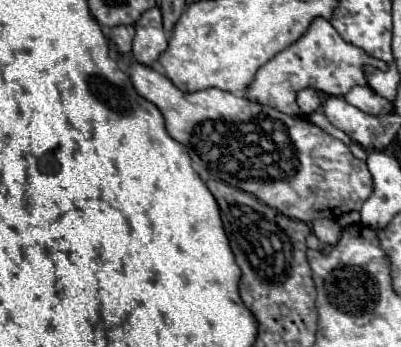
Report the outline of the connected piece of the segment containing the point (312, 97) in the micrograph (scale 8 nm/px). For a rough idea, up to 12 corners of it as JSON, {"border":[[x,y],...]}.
{"border":[[304,88],[296,94],[302,114],[312,114],[320,106],[318,92]]}

